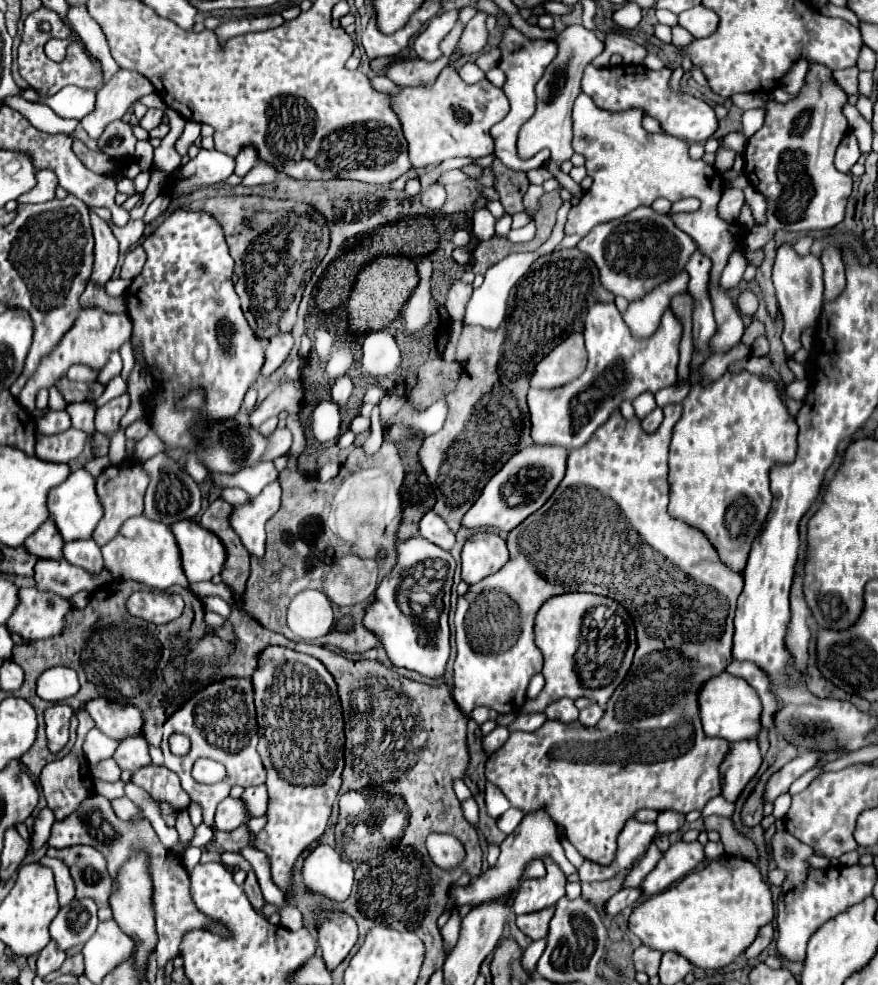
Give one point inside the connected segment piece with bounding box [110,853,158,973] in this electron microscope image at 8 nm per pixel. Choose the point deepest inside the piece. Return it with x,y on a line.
133,911

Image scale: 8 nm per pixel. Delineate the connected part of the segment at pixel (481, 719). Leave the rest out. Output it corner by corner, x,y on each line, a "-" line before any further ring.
478,707
478,709
472,711
470,717
472,717
478,725
482,725
482,723
486,723
486,721
490,721
490,719
496,719
496,715
498,715
498,713
494,713
490,707

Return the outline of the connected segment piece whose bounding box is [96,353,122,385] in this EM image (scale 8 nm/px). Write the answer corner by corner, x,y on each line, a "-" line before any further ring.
112,353
112,357
110,357
110,363
98,373
98,383
102,383
102,385
106,385
112,377
116,377
116,375
120,375
120,371
122,371
122,359
120,359
120,355
114,355

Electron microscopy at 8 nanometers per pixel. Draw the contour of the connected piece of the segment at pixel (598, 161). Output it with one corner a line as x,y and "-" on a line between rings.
580,93
572,111
573,140
572,147
575,153
584,155
586,159
586,171
594,179
590,191
586,193
584,199
576,207
570,209
568,221
566,221
566,235
588,235
592,227
600,223
608,223
612,219
624,217
630,211
634,211
640,205
652,205
656,197
666,197
670,201
678,201
684,197
696,197
702,201
700,205
700,219
696,221
696,231
692,231
692,239
698,245
698,251
702,255
712,259
712,273
710,273
710,295
714,303
714,317
718,323
716,337
712,341
714,353
724,353
730,347
734,347
742,333
744,333
744,323
740,319
738,309
732,305
728,295
718,289
718,279
720,273
730,257
732,251
744,251
748,263
756,263
760,267
764,253
762,249
758,251
748,251
740,243
744,239
744,229
738,225
730,225
722,221
716,213
716,205
722,197
724,181
720,173
712,167
706,165
702,159
694,161
688,155
688,145
670,135
652,135
642,127
644,113
642,109
626,109
626,111
606,111
594,105
594,101
586,95

